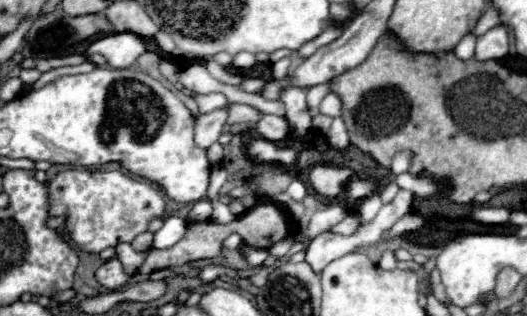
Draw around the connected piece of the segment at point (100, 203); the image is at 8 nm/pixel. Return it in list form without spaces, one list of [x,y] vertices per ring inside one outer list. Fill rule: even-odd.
[[[71,168],[47,182],[51,196],[51,214],[67,214],[65,230],[69,238],[87,252],[101,252],[119,242],[131,242],[137,234],[147,230],[149,220],[161,218],[165,200],[159,186],[145,180],[125,176],[119,170],[101,172],[87,168]]]

